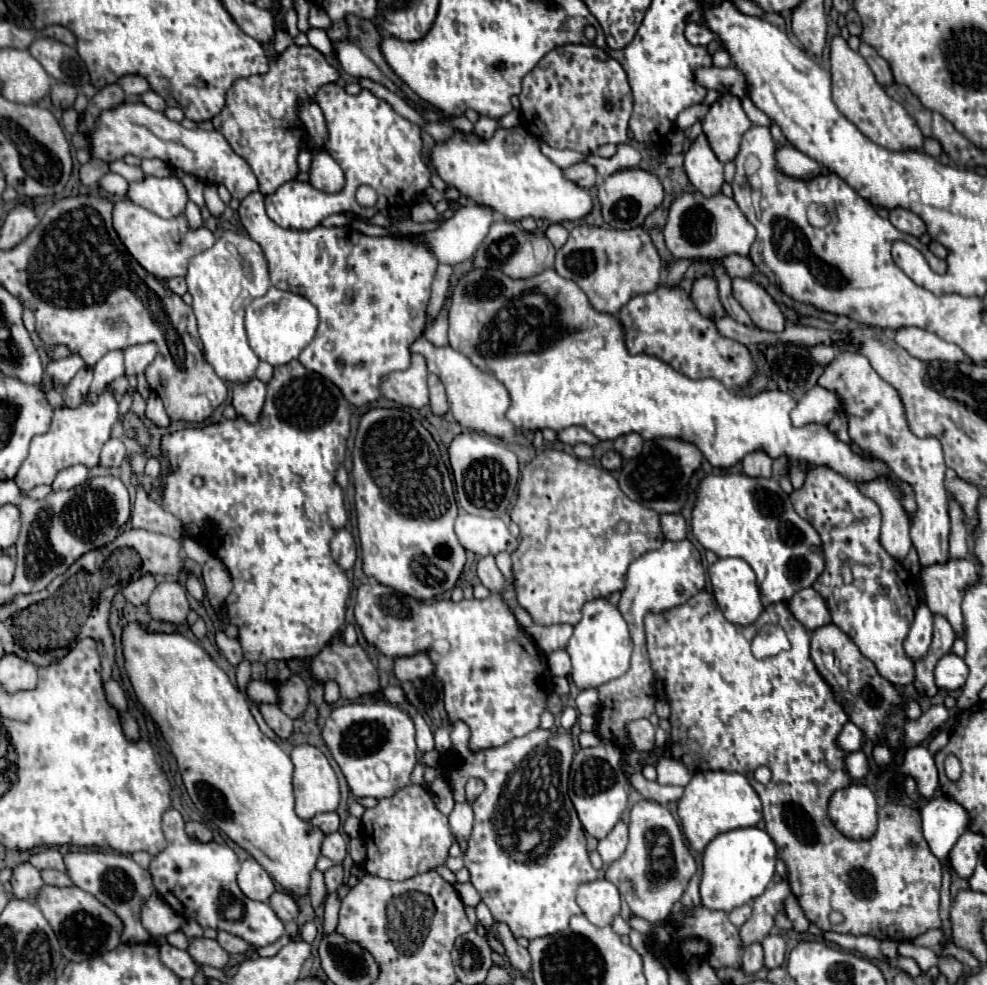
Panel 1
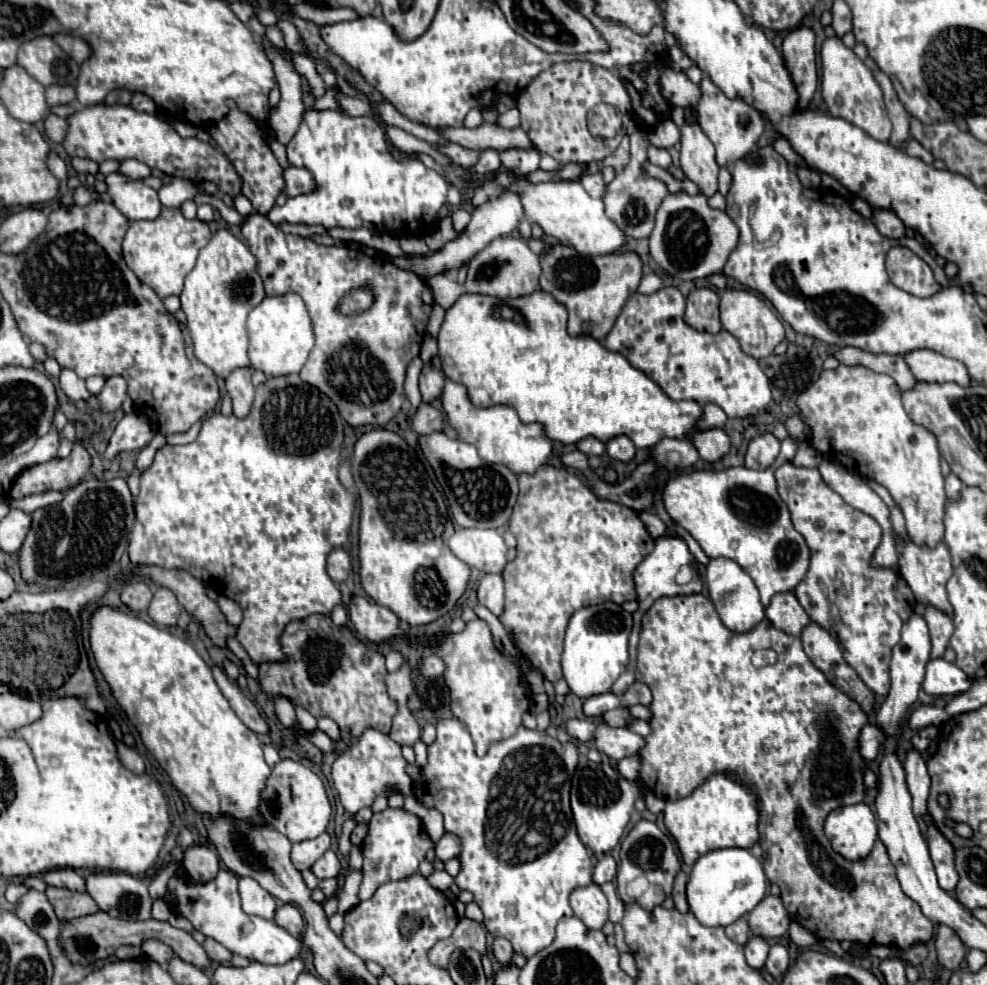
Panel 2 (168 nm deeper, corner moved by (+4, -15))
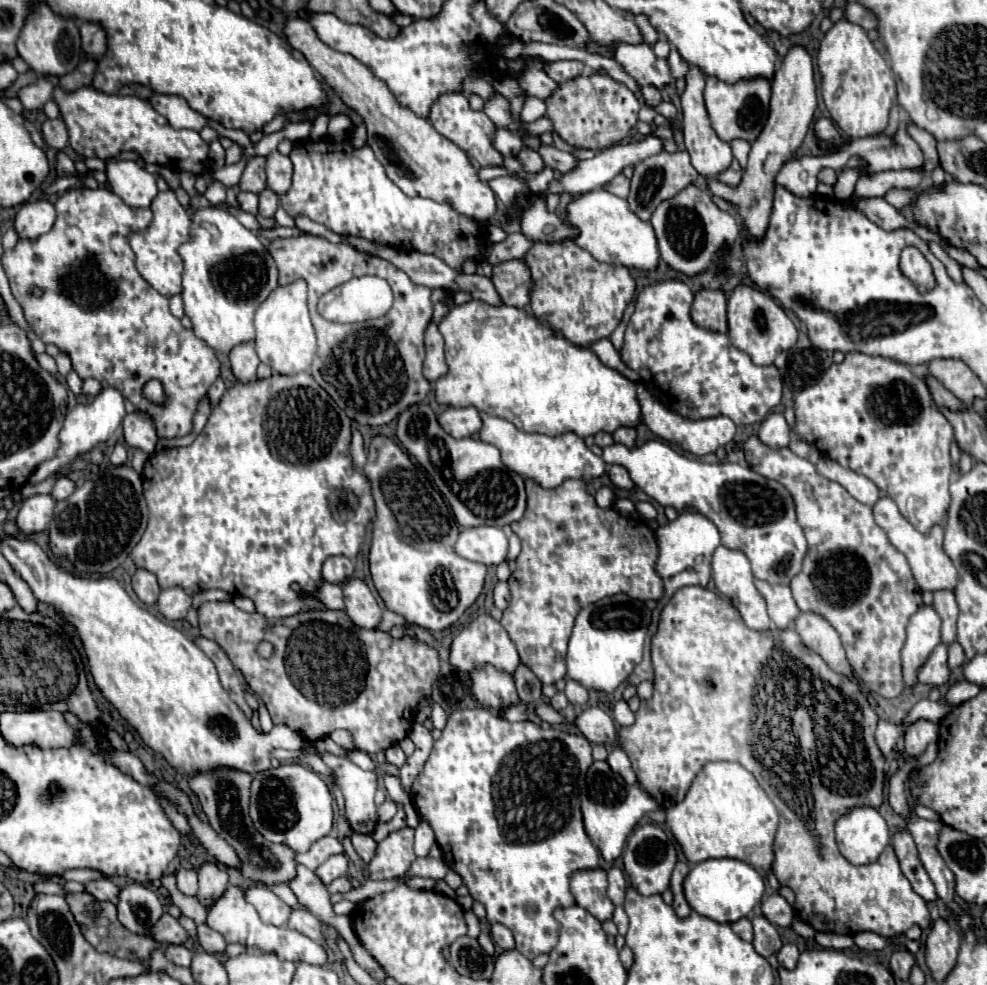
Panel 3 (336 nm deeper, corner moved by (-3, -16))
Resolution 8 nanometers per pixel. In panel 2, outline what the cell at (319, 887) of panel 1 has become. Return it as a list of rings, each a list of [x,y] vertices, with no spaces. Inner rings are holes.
[[[323,833],[315,839],[307,839],[307,841],[297,841],[293,843],[293,851],[291,851],[291,863],[295,865],[297,871],[307,871],[327,849],[331,847],[331,837],[329,833]]]

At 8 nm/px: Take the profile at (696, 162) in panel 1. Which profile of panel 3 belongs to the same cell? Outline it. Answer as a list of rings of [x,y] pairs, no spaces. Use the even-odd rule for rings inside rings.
[[[690,64],[690,70],[686,74],[686,90],[684,94],[680,96],[682,100],[682,114],[684,114],[684,138],[686,138],[686,150],[692,158],[692,166],[702,174],[702,176],[708,176],[708,178],[714,178],[718,176],[722,170],[726,170],[732,162],[732,152],[730,152],[730,144],[720,140],[718,134],[714,132],[712,124],[710,124],[710,118],[708,118],[708,112],[706,112],[706,104],[704,104],[704,98],[702,98],[702,92],[704,92],[704,84],[706,84],[706,74],[702,72],[702,68]]]

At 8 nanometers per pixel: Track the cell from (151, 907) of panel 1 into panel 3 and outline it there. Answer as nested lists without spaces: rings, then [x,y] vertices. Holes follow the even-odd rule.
[[[178,944],[178,946],[168,946],[168,948],[164,950],[164,956],[166,956],[170,962],[174,962],[176,966],[190,966],[190,964],[192,964],[192,952],[190,952],[186,946],[182,946],[182,944]]]

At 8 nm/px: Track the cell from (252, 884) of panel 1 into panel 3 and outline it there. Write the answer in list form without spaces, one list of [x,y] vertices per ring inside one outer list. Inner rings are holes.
[[[248,888],[246,890],[246,900],[258,910],[264,924],[284,926],[288,922],[288,918],[290,918],[292,908],[288,904],[284,904],[268,888]]]

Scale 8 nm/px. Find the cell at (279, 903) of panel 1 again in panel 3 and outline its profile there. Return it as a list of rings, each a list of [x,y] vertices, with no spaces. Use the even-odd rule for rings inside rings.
[[[298,908],[292,910],[292,918],[288,922],[290,930],[296,930],[312,940],[322,940],[322,922],[316,920],[316,916],[312,916],[308,910]]]

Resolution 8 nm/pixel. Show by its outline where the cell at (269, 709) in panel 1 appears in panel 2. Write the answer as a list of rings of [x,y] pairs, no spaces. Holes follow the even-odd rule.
[[[213,667],[213,675],[217,679],[217,685],[223,693],[223,697],[229,701],[231,709],[237,713],[237,717],[255,733],[269,733],[269,725],[265,723],[265,719],[261,717],[259,709],[253,705],[253,701],[249,701],[227,677],[219,667]]]

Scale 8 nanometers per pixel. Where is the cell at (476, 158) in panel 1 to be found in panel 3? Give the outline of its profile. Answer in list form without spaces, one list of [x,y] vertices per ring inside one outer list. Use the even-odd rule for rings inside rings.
[[[592,190],[582,194],[568,206],[568,220],[580,228],[576,244],[588,250],[596,260],[620,264],[636,270],[654,270],[660,262],[658,240],[650,222],[638,218],[624,198],[612,196],[608,190]]]

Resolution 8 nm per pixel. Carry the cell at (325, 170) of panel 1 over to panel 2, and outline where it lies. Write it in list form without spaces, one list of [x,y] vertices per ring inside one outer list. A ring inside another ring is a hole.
[[[289,167],[283,171],[285,175],[285,191],[289,197],[297,197],[303,193],[311,193],[317,189],[317,183],[313,179],[313,175],[303,167]]]

